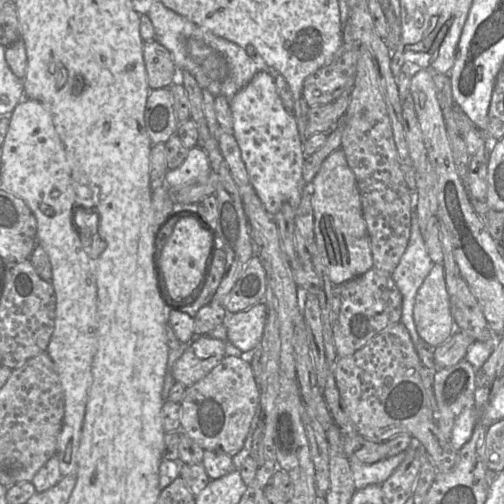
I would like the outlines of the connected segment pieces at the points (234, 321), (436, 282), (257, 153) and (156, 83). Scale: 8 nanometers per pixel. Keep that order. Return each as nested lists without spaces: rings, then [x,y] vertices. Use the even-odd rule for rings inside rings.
[[[264,302],[241,312],[227,314],[222,323],[226,327],[227,341],[242,353],[252,353],[259,346],[266,320]]]
[[[434,264],[419,288],[414,322],[419,336],[433,348],[445,343],[455,331],[443,264]]]
[[[269,71],[258,72],[242,89],[229,99],[233,119],[234,136],[241,158],[245,164],[249,184],[269,215],[275,217],[285,203],[296,210],[304,193],[302,179],[305,161],[303,140],[297,129],[297,122],[289,113],[277,93],[273,74]]]
[[[156,40],[144,42],[143,60],[150,89],[169,88],[176,82],[178,69],[169,51]]]

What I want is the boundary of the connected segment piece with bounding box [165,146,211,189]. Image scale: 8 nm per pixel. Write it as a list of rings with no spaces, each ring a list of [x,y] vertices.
[[[195,146],[188,149],[187,156],[179,167],[167,171],[165,184],[170,189],[177,189],[198,179],[204,179],[210,171],[207,153],[203,148]]]

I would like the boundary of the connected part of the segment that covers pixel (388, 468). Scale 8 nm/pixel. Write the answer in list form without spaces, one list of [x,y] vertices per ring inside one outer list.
[[[403,451],[393,457],[384,458],[371,464],[350,461],[356,490],[363,489],[372,484],[381,485],[402,463],[405,456],[406,451]]]

